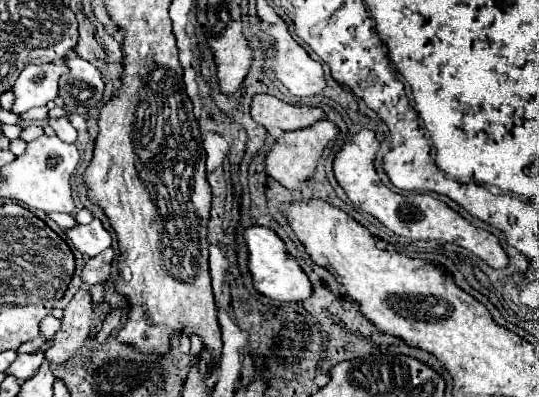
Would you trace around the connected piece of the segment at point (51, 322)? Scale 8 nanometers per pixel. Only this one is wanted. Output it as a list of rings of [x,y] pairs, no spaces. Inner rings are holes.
[[[47,315],[47,317],[41,321],[41,335],[45,333],[47,337],[51,337],[53,333],[59,331],[59,323],[61,323],[61,319],[57,319],[57,317],[53,317],[53,315]]]

